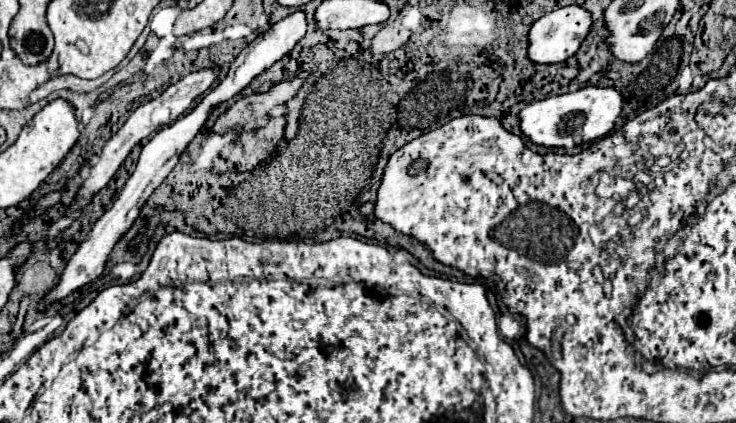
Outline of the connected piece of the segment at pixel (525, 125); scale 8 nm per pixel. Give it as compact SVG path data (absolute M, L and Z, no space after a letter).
M587 85L579 91L549 97L543 101L529 103L521 113L521 131L537 145L545 147L573 147L581 143L589 143L605 137L613 131L621 111L625 97L615 87L595 87Z

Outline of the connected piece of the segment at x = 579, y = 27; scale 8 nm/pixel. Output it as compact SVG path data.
M583 5L559 7L537 19L529 31L529 59L535 63L561 63L577 53L591 31L591 13Z

